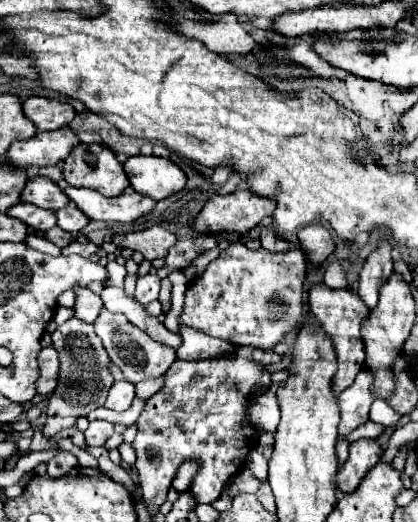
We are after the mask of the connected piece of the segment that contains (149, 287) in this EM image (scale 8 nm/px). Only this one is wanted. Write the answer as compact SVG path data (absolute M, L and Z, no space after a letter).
M148 273L148 275L138 277L138 281L136 281L136 293L134 293L136 301L140 301L140 303L152 303L152 301L158 299L158 293L160 293L160 277L158 275Z

